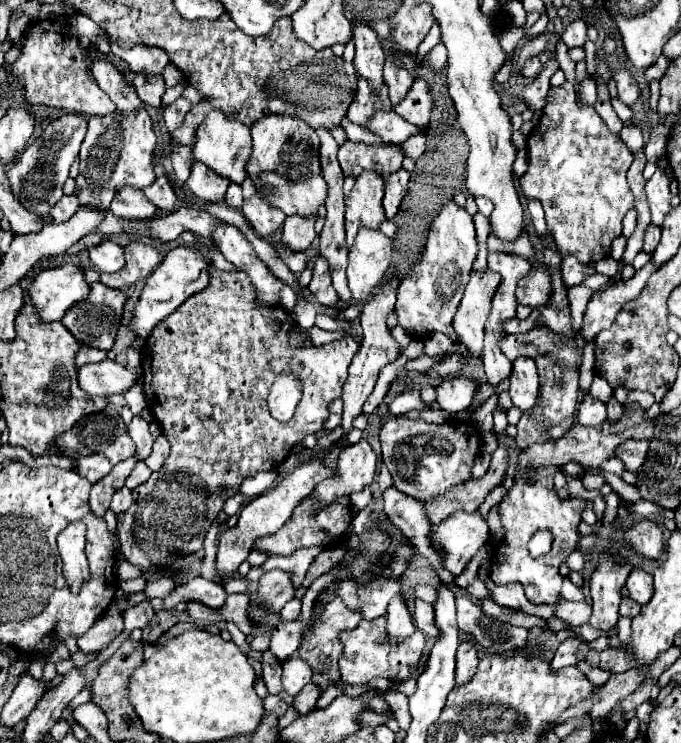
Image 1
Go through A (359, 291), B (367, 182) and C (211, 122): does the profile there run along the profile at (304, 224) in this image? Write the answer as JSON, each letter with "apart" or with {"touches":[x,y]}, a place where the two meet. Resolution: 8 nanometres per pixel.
{"A":"apart","B":"apart","C":"apart"}

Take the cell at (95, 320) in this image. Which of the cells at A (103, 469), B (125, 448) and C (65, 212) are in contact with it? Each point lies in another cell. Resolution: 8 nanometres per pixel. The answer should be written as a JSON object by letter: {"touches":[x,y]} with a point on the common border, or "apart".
{"A":"apart","B":"apart","C":"apart"}

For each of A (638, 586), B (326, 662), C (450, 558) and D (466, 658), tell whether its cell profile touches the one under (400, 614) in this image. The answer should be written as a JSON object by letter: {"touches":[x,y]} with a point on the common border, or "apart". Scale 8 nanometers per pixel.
{"A":"apart","B":"apart","C":"apart","D":"apart"}

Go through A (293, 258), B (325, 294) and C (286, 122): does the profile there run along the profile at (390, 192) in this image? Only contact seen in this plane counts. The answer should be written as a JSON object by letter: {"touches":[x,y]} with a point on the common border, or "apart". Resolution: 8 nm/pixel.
{"A":"apart","B":"apart","C":"apart"}

